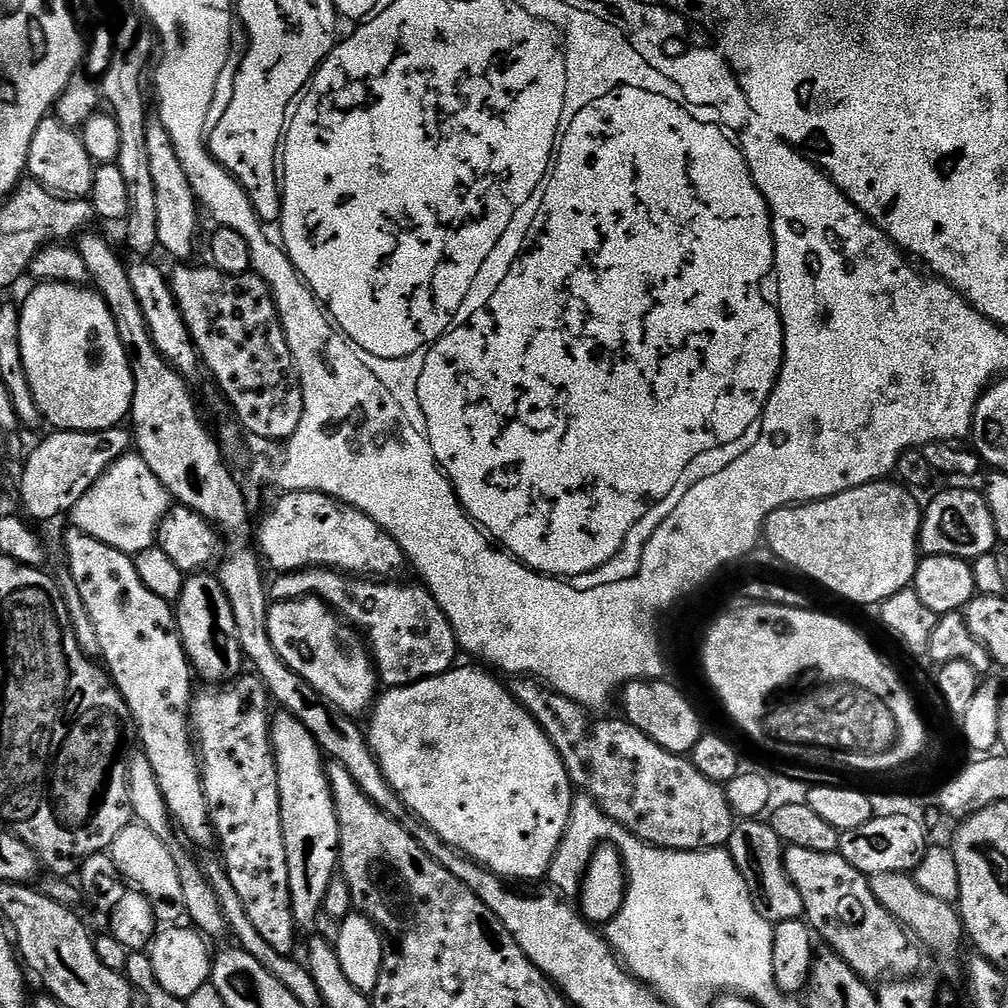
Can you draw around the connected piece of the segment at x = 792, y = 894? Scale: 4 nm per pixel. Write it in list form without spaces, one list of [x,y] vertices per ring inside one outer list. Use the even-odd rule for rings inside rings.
[[[760,818],[741,819],[733,827],[726,847],[750,890],[754,910],[758,910],[758,914],[762,914],[762,918],[766,918],[775,926],[782,922],[799,920],[804,916],[802,894],[798,894],[798,886],[794,886],[794,882],[790,882],[784,869],[785,845],[781,844],[778,834],[774,834],[771,823]]]

